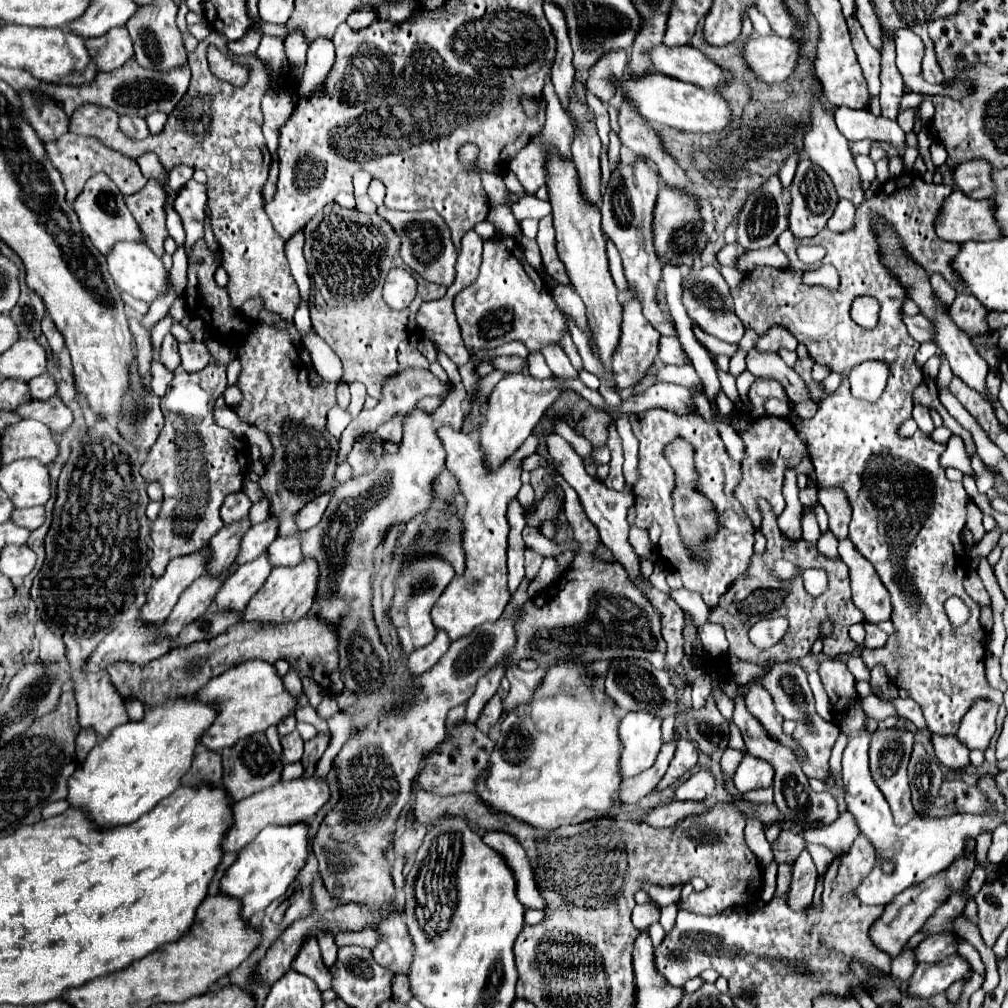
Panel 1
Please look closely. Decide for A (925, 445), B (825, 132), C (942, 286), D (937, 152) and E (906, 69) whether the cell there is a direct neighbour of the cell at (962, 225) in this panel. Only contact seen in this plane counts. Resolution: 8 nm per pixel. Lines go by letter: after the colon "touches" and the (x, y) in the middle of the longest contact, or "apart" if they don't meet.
A: touches (936, 216)
B: apart
C: apart
D: apart
E: apart

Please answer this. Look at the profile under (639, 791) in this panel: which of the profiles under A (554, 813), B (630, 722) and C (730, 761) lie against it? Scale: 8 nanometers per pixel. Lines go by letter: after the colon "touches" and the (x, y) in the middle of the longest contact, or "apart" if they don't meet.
A: touches (617, 791)
B: touches (649, 767)
C: apart

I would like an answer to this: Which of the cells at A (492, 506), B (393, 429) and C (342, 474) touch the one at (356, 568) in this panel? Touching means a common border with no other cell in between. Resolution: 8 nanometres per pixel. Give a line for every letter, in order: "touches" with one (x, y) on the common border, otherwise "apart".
A: touches (442, 446)
B: touches (401, 430)
C: touches (345, 481)

